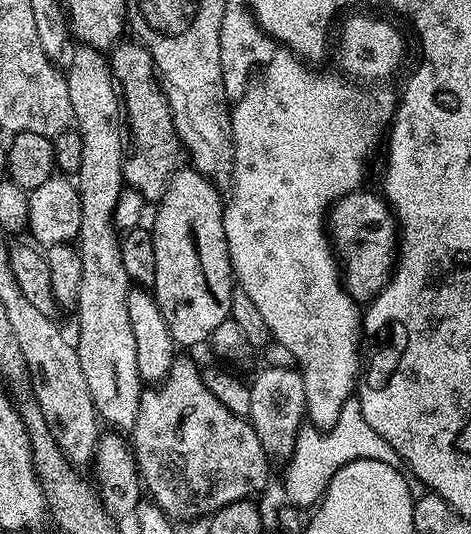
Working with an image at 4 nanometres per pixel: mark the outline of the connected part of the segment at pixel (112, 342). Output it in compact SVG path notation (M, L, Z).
M79 46L76 49L71 65L65 68L65 75L69 102L73 102L73 122L81 134L81 170L77 174L81 198L81 230L77 237L81 258L77 351L81 374L85 374L100 421L116 433L127 434L137 422L139 399L145 384L137 370L137 345L133 343L129 310L125 307L129 281L125 262L121 262L121 236L115 227L117 198L125 187L125 116L108 57L97 48Z

